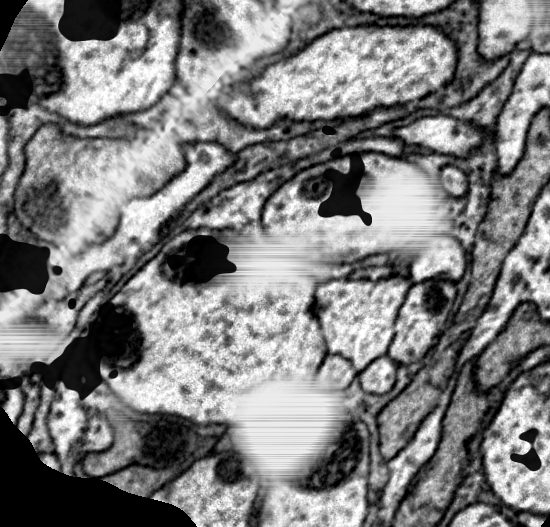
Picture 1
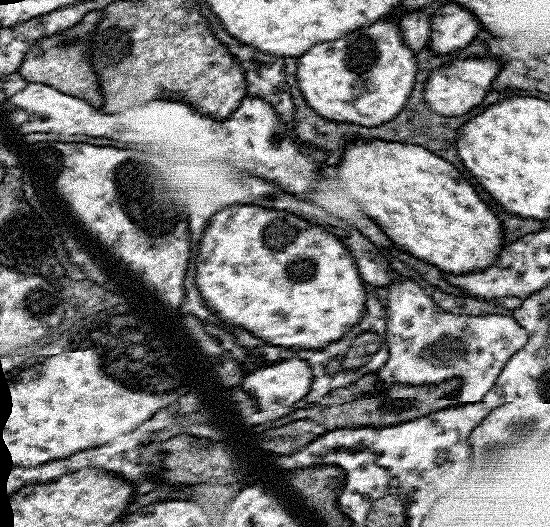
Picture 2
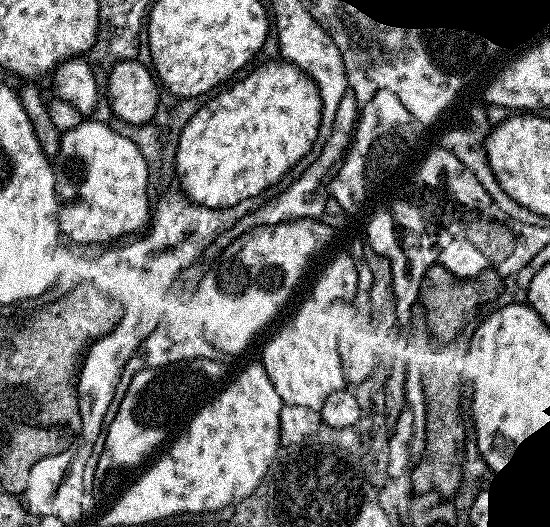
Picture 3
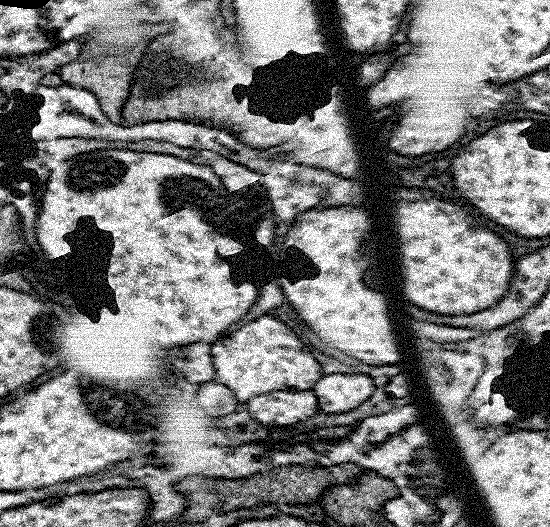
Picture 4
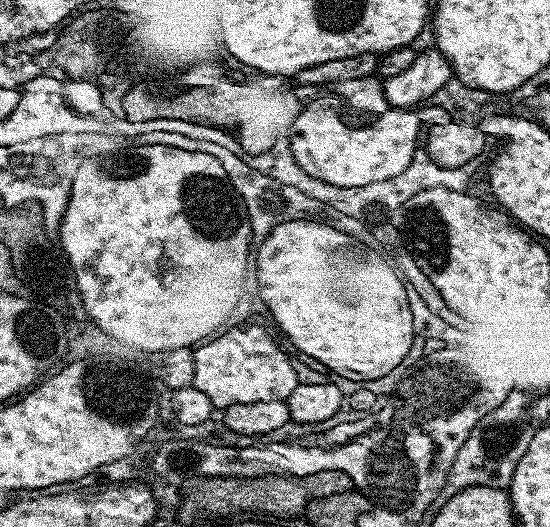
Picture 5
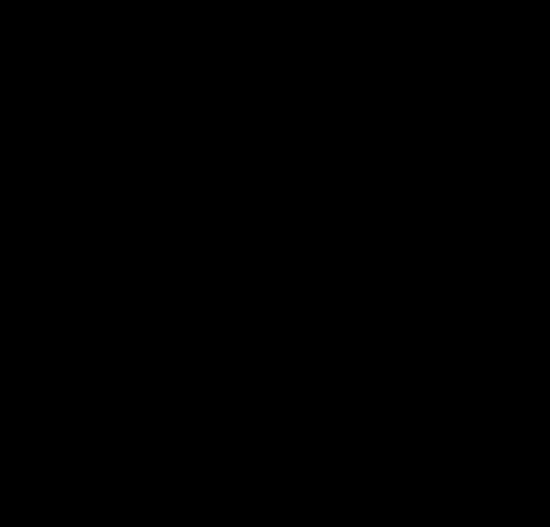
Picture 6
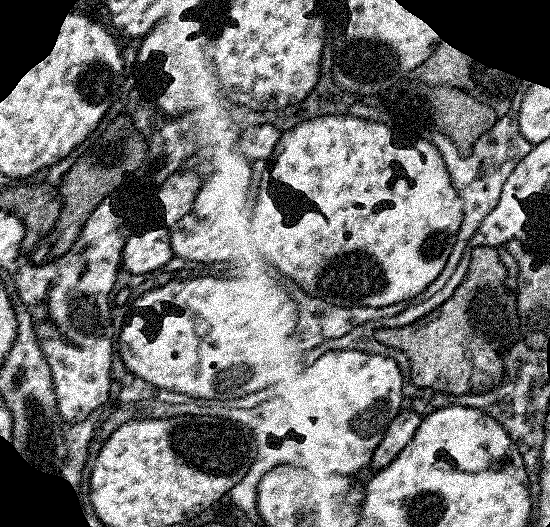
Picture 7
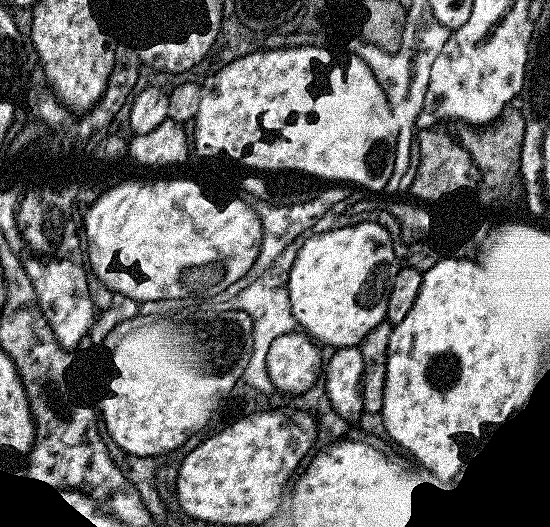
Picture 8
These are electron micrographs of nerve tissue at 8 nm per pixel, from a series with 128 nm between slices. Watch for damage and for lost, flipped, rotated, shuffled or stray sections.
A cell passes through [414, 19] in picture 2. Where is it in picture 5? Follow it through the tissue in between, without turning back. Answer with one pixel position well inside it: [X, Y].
[395, 62]

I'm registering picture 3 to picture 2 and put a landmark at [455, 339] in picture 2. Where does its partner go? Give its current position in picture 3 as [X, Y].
[379, 151]

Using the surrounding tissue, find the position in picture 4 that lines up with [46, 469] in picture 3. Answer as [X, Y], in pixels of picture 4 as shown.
[95, 100]

